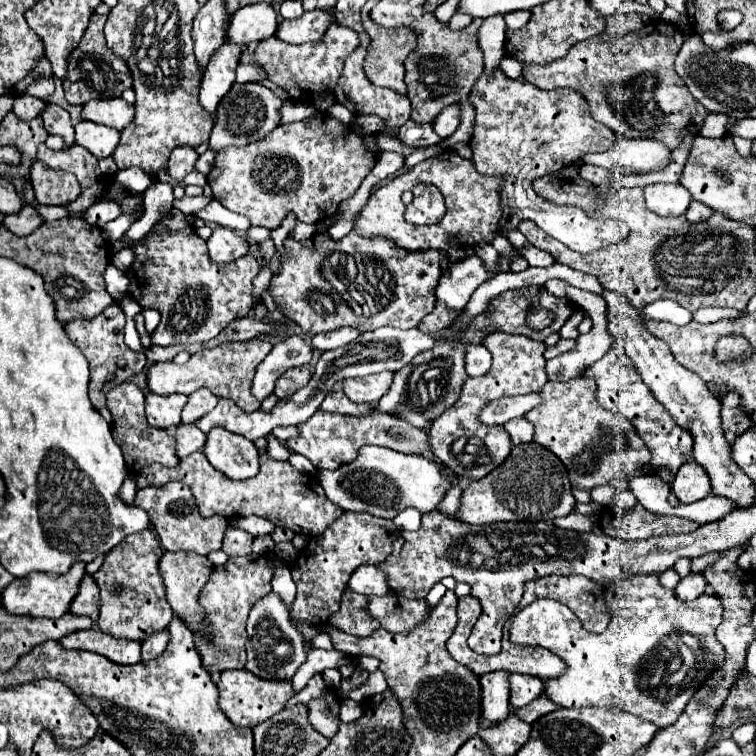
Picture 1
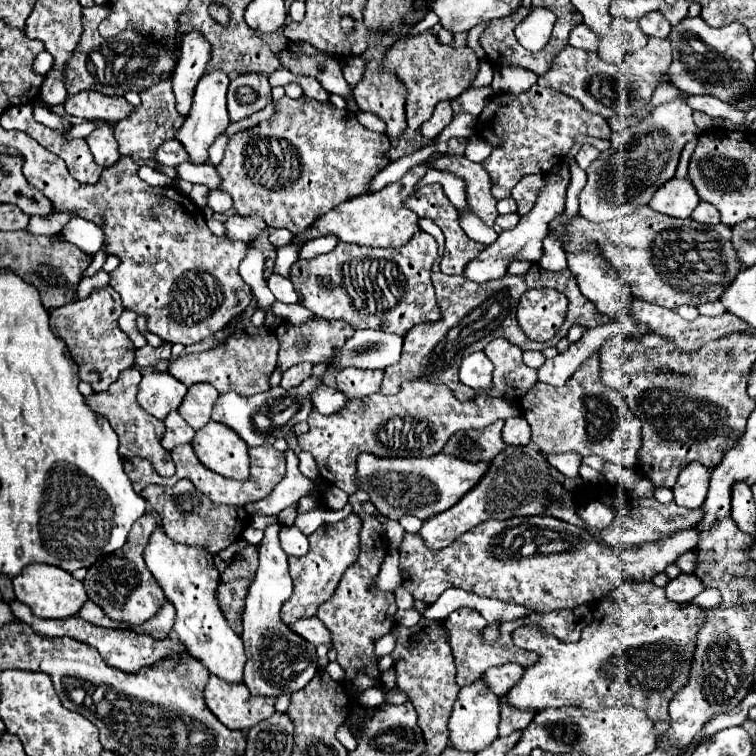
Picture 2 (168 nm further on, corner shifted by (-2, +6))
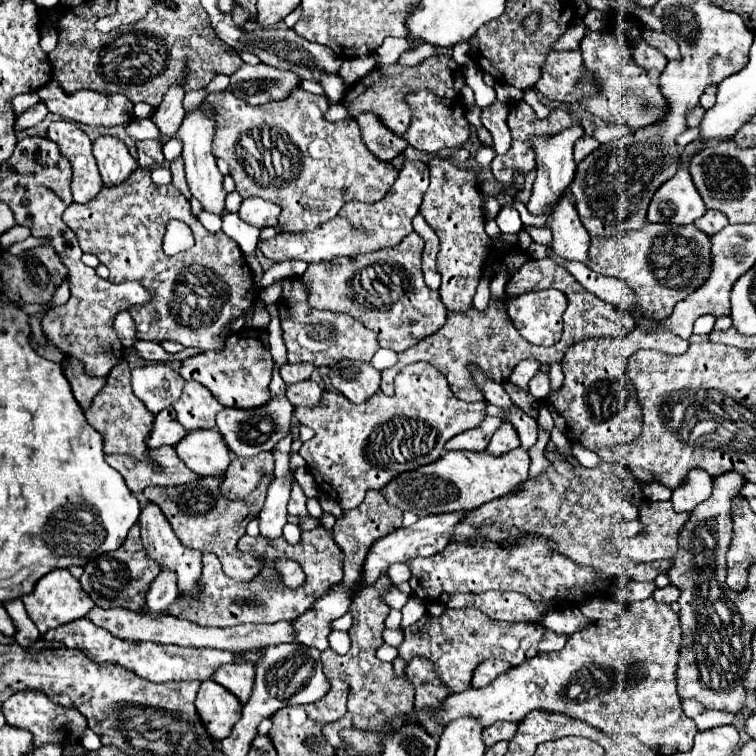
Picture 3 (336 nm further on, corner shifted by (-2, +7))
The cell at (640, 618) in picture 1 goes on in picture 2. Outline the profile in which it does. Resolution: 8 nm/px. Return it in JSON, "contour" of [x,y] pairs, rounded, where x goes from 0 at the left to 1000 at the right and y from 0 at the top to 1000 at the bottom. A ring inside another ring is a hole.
{"contour":[[[861,769],[827,771],[806,787],[790,795],[787,819],[774,829],[763,851],[750,853],[729,840],[718,840],[710,829],[687,829],[679,837],[681,853],[702,858],[713,872],[708,880],[694,882],[692,896],[660,927],[689,940],[750,933],[792,940],[832,933],[856,943],[869,975],[880,972],[885,964],[882,935],[893,914],[909,903],[930,806],[919,800],[896,806],[896,798],[882,795],[877,776]]]}

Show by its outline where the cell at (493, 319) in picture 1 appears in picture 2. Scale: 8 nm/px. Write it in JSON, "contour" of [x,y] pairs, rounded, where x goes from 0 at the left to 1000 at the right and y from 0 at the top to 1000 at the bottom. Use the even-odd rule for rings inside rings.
{"contour":[[[554,290],[552,298],[557,306],[565,306],[567,311],[573,311],[578,324],[581,324],[581,343],[570,353],[570,374],[575,380],[578,401],[583,406],[586,419],[575,427],[549,430],[549,435],[544,435],[544,440],[538,440],[538,446],[533,448],[533,467],[530,467],[528,480],[509,488],[509,499],[504,507],[507,522],[522,522],[530,515],[530,507],[538,504],[541,499],[565,499],[570,504],[581,504],[581,507],[589,507],[591,512],[597,512],[607,530],[623,530],[623,528],[628,528],[631,520],[628,520],[628,515],[623,515],[607,504],[607,496],[604,496],[607,480],[615,470],[623,470],[628,464],[639,464],[647,451],[665,446],[673,454],[689,459],[692,464],[700,464],[700,462],[718,464],[721,459],[737,459],[737,454],[745,446],[750,446],[750,438],[758,430],[769,430],[771,435],[784,435],[784,433],[792,433],[792,430],[811,425],[811,419],[787,409],[787,403],[782,403],[782,398],[776,398],[776,393],[771,393],[771,388],[766,388],[763,372],[761,372],[761,366],[755,366],[753,356],[724,358],[724,356],[713,353],[713,348],[705,348],[694,364],[673,364],[671,361],[668,366],[639,374],[639,377],[626,374],[615,366],[589,364],[581,356],[581,345],[586,340],[586,324],[589,324],[589,313],[586,313],[583,303],[570,290]],[[702,380],[734,380],[734,382],[742,382],[747,388],[747,393],[753,396],[750,422],[739,433],[739,440],[724,454],[708,454],[708,451],[697,448],[694,440],[687,435],[687,427],[681,425],[681,409],[684,409],[687,393],[694,385],[700,385]]]}

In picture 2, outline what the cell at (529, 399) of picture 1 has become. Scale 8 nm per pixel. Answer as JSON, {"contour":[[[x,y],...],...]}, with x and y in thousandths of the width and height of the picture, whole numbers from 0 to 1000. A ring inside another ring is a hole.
{"contour":[[[541,501],[533,504],[525,522],[509,525],[496,520],[480,528],[464,528],[456,533],[454,544],[443,549],[411,546],[409,573],[396,575],[396,591],[414,602],[419,610],[422,628],[467,655],[472,644],[472,604],[478,599],[491,599],[496,604],[570,604],[586,597],[591,581],[607,567],[639,567],[657,554],[671,554],[687,549],[687,541],[679,538],[671,528],[657,528],[647,522],[634,522],[628,530],[610,533],[591,509]]]}

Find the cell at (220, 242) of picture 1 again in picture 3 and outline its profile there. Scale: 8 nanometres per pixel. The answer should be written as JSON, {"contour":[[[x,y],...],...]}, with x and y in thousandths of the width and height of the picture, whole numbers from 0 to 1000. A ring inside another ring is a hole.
{"contour":[[[327,262],[327,265],[321,265],[313,283],[321,294],[345,304],[353,299],[366,299],[369,280],[372,280],[372,275],[361,267],[353,267],[348,262]]]}

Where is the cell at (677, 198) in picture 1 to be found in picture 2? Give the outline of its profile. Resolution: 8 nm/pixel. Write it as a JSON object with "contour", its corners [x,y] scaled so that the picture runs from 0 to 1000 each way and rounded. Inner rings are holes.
{"contour":[[[888,237],[882,245],[874,245],[872,253],[866,253],[858,274],[869,282],[909,290],[917,276],[925,271],[925,258],[911,237]]]}

